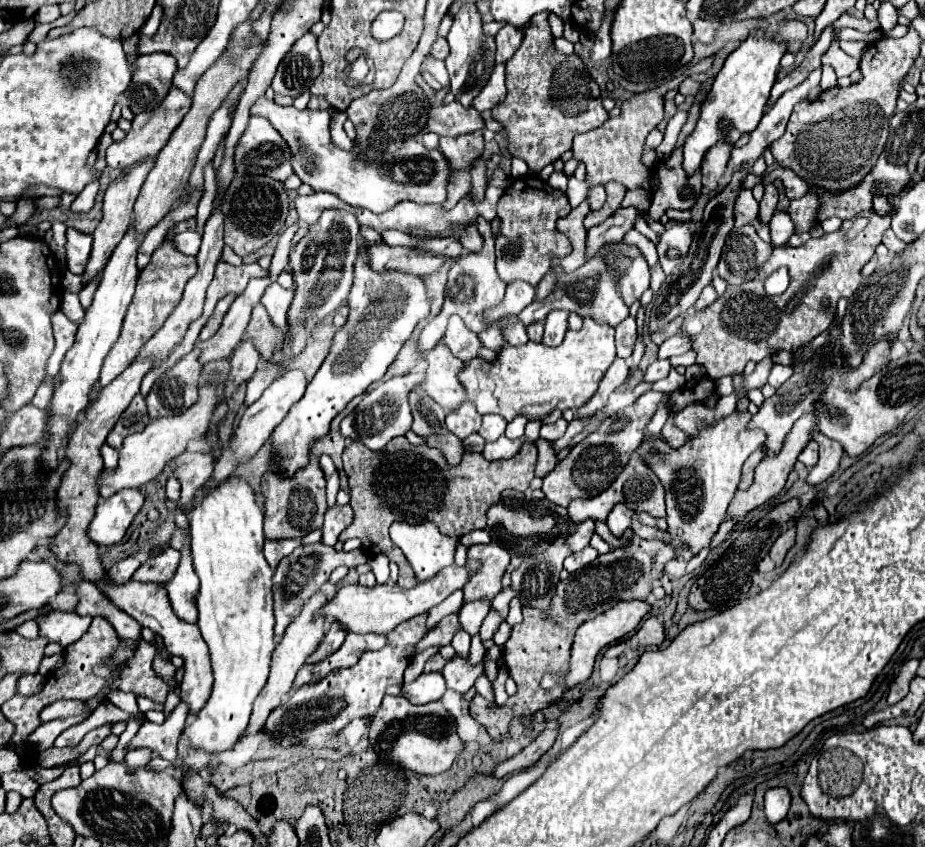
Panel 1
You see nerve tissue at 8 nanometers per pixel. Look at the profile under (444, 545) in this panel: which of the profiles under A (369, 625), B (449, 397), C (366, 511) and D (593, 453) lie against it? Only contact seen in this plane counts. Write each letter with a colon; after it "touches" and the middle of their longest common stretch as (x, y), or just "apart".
A: touches (437, 573)
B: apart
C: touches (402, 550)
D: apart

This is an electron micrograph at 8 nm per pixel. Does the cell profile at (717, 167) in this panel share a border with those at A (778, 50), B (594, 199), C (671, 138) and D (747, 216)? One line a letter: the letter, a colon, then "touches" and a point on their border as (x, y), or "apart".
A: touches (713, 146)
B: apart
C: apart
D: apart

